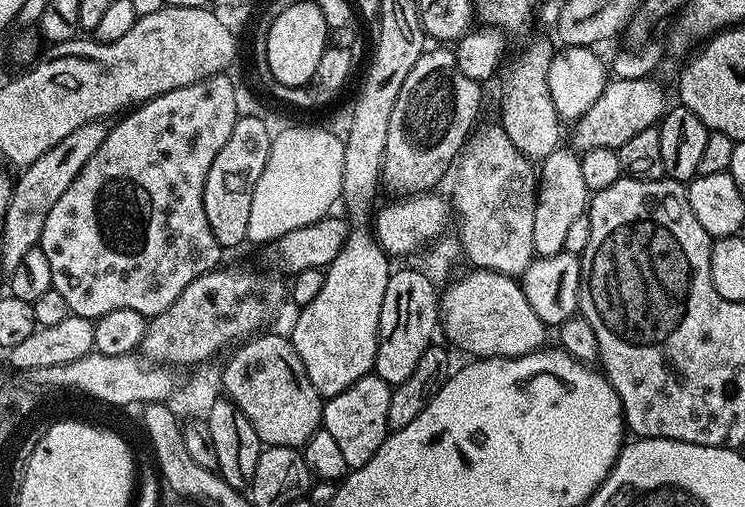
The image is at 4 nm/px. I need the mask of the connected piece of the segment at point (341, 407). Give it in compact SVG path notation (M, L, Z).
M369 374L361 377L337 396L329 396L323 401L323 431L329 432L334 442L338 442L349 469L366 466L366 462L374 458L378 446L382 446L382 442L388 437L391 397L392 388L389 384L381 376Z

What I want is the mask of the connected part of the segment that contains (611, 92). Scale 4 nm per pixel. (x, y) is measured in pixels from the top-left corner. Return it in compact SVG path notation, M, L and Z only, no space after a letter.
M612 78L607 81L605 88L579 119L575 121L576 129L572 132L571 147L577 153L583 154L595 148L619 149L634 134L653 127L661 119L666 103L660 94L659 88L651 79L621 80Z

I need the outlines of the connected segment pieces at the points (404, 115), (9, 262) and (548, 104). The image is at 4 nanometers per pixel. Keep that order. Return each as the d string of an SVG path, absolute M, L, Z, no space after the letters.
M444 46L426 50L414 62L414 70L406 74L406 82L402 82L402 90L398 90L398 102L394 102L394 110L390 110L390 130L386 130L386 146L384 161L380 167L382 184L385 189L397 192L397 197L412 198L417 194L428 194L440 179L453 167L454 161L464 147L464 141L472 135L477 123L476 115L480 112L480 88L477 81L466 78L458 70L455 51L448 52Z
M92 120L89 124L78 126L72 134L66 134L62 142L58 142L56 146L50 146L50 150L46 150L42 158L38 158L21 171L24 173L21 174L20 180L18 176L15 181L6 222L2 226L5 269L11 270L14 266L18 266L18 262L22 262L22 254L39 245L42 226L46 226L46 214L54 210L54 202L58 202L58 198L66 194L70 182L78 178L82 166L90 162L98 146L102 146L102 142L108 137L109 131L109 125L99 120Z
M546 41L528 44L524 52L516 56L516 61L504 72L504 81L500 84L500 117L498 123L506 130L506 134L521 153L533 162L541 162L558 148L560 140L560 125L562 119L555 109L551 97L547 75L554 55Z

